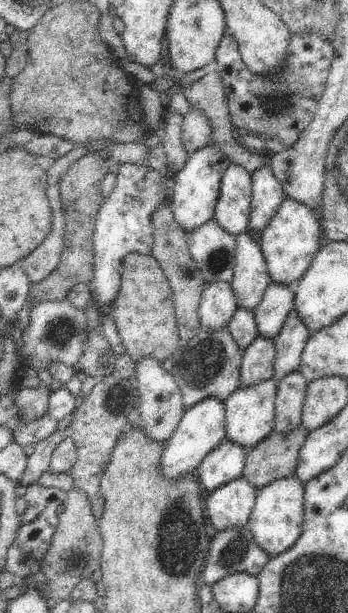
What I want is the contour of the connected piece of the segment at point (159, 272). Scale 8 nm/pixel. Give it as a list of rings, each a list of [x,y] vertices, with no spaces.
[[[130,253],[123,261],[123,271],[121,276],[121,287],[111,312],[115,325],[120,335],[121,341],[126,347],[127,353],[135,363],[144,357],[154,357],[161,365],[170,357],[176,357],[180,344],[180,335],[177,316],[175,313],[175,304],[171,299],[172,289],[168,278],[164,274],[160,263],[151,255],[140,253]]]

